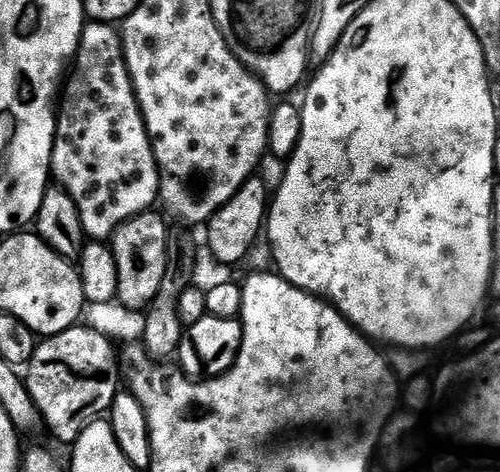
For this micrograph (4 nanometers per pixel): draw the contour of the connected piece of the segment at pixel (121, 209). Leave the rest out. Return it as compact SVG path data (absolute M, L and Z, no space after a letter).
M111 23L84 24L83 34L79 40L79 49L75 52L73 64L69 69L69 76L61 89L61 100L57 105L57 120L55 123L55 146L51 156L51 171L54 180L77 203L77 211L81 215L84 234L91 239L107 239L114 233L116 226L138 213L148 212L151 204L156 204L159 195L159 168L155 165L155 153L151 149L151 139L147 136L147 128L143 122L143 113L139 109L139 101L135 98L135 89L131 86L131 76L127 70L127 61L123 58L123 40L121 33Z

